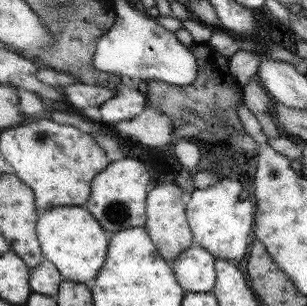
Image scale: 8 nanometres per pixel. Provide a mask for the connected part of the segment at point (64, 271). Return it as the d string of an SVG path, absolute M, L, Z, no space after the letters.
M55 206L42 210L37 219L37 238L45 258L56 266L65 281L90 285L107 257L109 235L79 206Z

